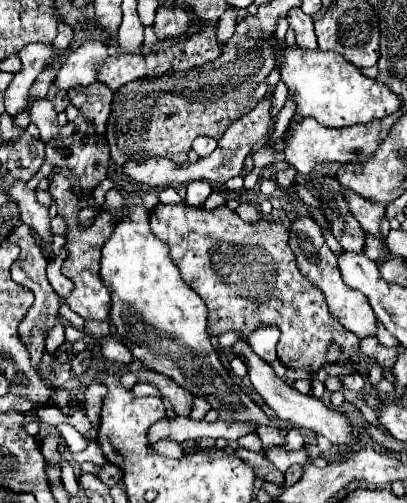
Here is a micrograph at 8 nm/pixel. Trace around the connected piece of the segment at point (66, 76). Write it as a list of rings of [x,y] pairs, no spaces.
[[[86,41],[62,61],[54,85],[60,91],[86,87],[96,81],[96,71],[108,57],[108,47],[100,41]]]

